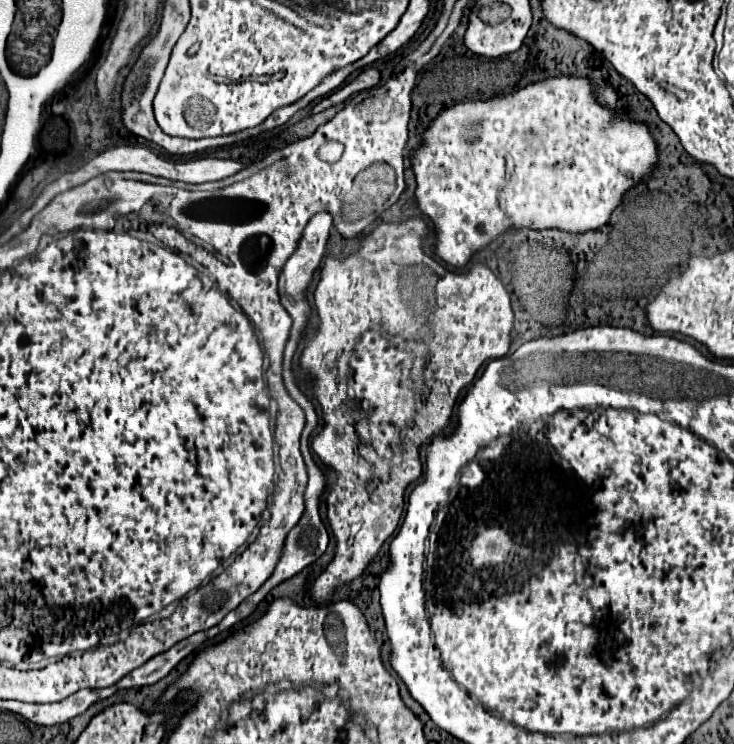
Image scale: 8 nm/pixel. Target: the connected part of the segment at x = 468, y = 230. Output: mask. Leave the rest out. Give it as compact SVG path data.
M558 76L548 78L536 84L530 84L526 88L518 88L516 92L484 102L464 102L456 104L448 110L444 110L426 130L424 144L412 154L412 166L416 174L416 200L424 214L428 214L436 226L436 254L452 264L452 266L464 266L472 254L476 254L480 248L484 248L488 242L492 242L498 234L506 232L510 226L518 228L560 228L566 232L588 232L604 226L608 222L610 212L620 204L624 192L638 184L642 178L648 178L652 174L652 168L656 164L656 142L648 132L646 124L632 122L628 116L614 118L610 110L602 108L596 98L592 96L590 82L584 78L574 76Z

